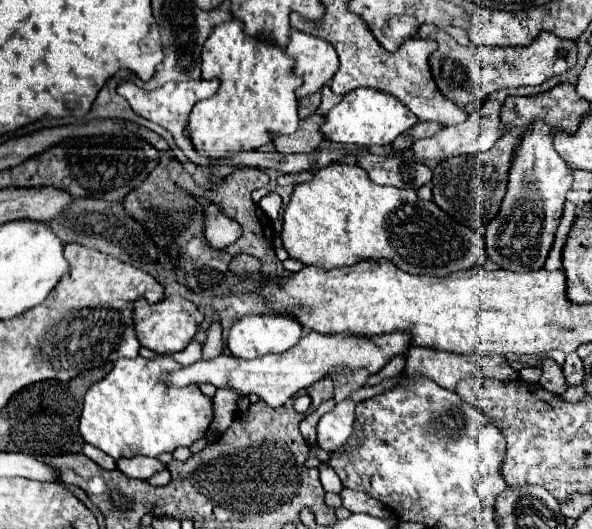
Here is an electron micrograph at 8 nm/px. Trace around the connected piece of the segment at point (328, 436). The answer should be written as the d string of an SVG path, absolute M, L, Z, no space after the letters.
M346 398L344 402L338 402L336 408L328 414L324 414L318 422L318 446L328 452L336 452L352 434L354 422L356 422L356 404L354 400Z

